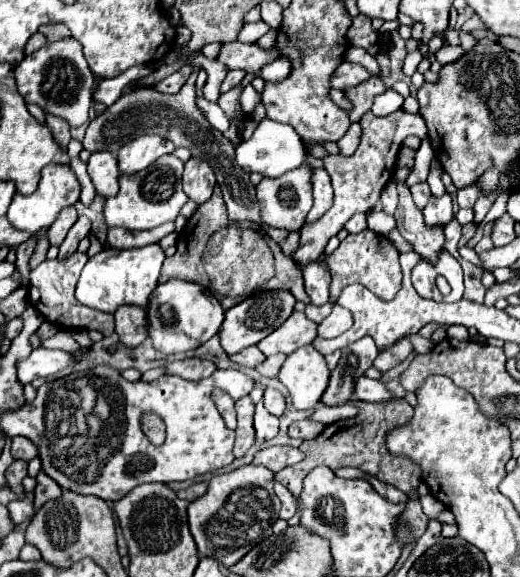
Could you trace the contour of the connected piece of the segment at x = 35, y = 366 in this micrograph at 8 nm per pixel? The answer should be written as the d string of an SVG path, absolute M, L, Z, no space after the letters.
M36 348L32 354L16 364L18 368L18 380L22 384L32 382L38 376L52 376L64 370L66 366L76 364L76 360L70 358L68 352L62 350L46 350L46 348Z

